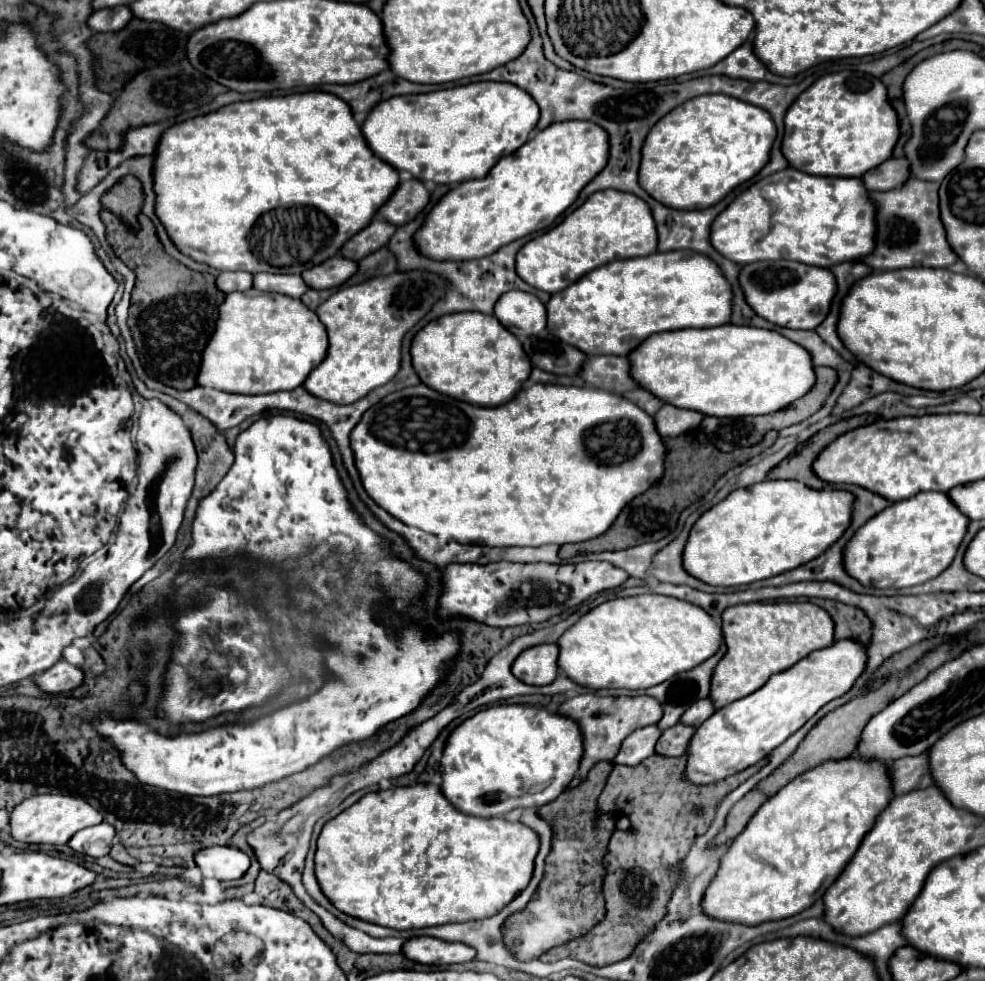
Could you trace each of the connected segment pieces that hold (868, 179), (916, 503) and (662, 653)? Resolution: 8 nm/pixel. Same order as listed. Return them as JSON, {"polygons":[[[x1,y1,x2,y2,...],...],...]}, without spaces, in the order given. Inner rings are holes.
{"polygons":[[[889,158,883,164,875,166,867,174,861,176,861,182,869,192,877,190,891,190,899,184,903,184,909,176,909,166,905,158]],[[921,492,887,506,869,518,845,544,843,568,863,586,891,580,895,588,923,584,945,570,967,532,969,520,943,492]],[[669,596,615,598,579,618,557,642,559,670,575,684,603,690,651,688,715,654,721,626,703,608]]]}

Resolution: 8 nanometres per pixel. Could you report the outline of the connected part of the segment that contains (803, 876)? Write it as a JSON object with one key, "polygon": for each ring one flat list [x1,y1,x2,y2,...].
{"polygon":[[855,756,839,762,829,760,795,778,791,784,779,790,779,794,771,796,753,814,733,844,729,844,727,852,719,860,719,870,703,892,703,914,719,922,757,926,763,922,795,916,821,900,827,886,833,884,833,880,841,874,845,864,859,848,863,836,871,830,877,814,893,798,889,786,891,782,885,764,861,762]]}

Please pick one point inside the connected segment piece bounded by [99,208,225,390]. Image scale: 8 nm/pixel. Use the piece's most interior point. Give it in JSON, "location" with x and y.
{"location":[173,310]}

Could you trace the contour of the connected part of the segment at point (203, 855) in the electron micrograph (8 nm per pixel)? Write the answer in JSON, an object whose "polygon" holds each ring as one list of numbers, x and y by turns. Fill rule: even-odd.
{"polygon":[[211,846,195,854,203,878,235,880,241,878,249,868,249,856,233,846]]}

